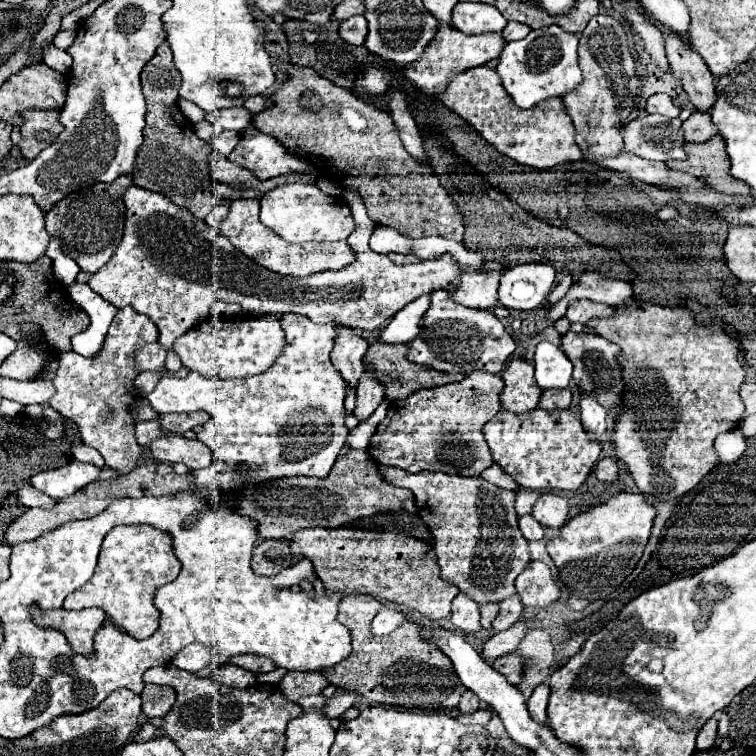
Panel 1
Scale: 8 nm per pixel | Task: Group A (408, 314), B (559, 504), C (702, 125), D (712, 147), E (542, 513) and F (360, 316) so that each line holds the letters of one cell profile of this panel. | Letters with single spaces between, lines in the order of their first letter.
A
B E
C
D
F

